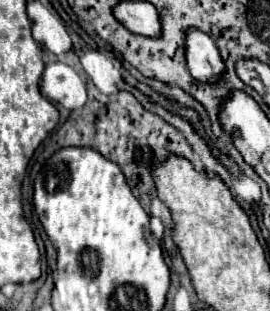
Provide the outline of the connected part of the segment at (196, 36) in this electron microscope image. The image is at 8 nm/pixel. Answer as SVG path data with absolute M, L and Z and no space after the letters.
M196 27L184 29L184 57L190 75L200 81L214 81L224 69L212 37Z

